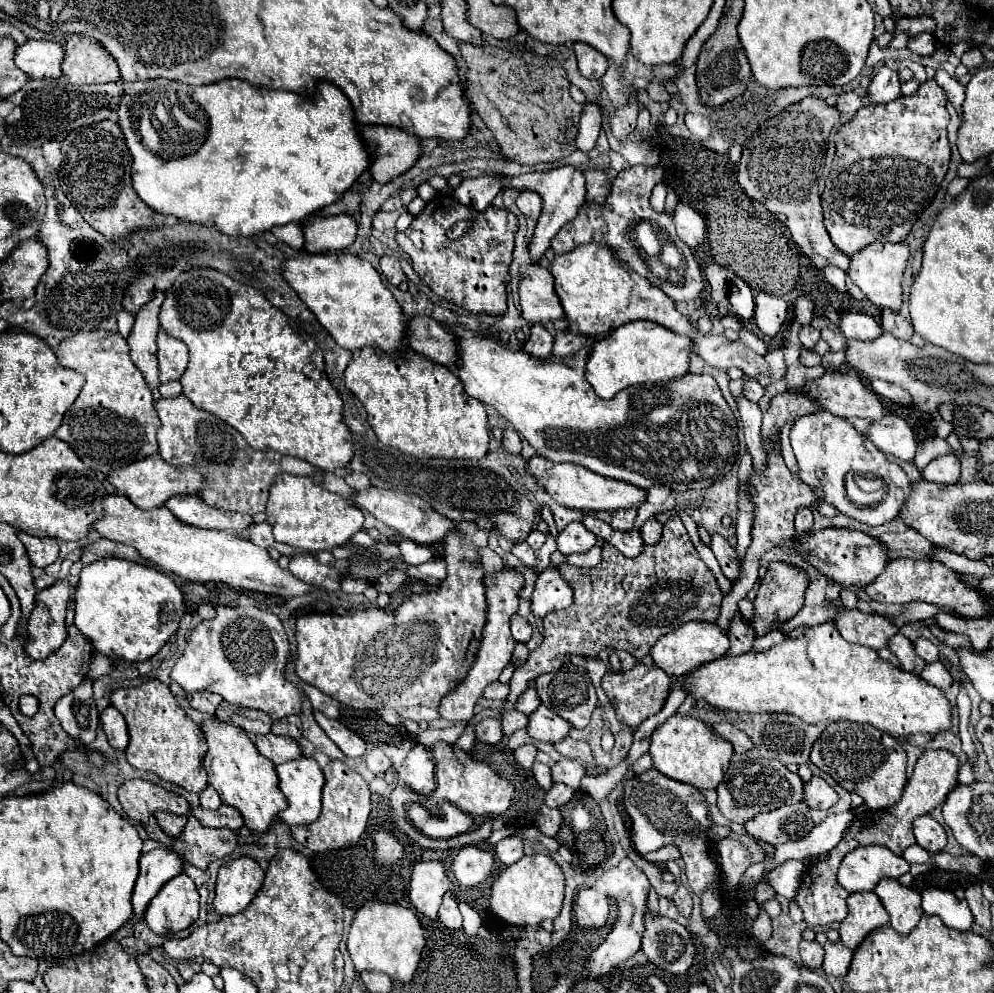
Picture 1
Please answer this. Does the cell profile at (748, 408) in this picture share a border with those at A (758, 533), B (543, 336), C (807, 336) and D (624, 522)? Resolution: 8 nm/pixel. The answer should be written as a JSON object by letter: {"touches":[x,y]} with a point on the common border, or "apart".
{"A":{"touches":[765,469]},"B":"apart","C":"apart","D":"apart"}

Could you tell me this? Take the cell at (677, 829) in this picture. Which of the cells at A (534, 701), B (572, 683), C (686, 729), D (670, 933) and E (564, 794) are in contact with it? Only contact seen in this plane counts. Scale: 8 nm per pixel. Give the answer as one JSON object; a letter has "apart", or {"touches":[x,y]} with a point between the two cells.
{"A":"apart","B":"apart","C":{"touches":[676,780]},"D":"apart","E":"apart"}

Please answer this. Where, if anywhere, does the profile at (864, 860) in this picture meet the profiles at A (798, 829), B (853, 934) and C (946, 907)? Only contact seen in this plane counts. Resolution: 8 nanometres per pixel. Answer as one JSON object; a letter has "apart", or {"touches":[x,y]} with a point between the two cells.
{"A":"apart","B":{"touches":[861,891]},"C":"apart"}

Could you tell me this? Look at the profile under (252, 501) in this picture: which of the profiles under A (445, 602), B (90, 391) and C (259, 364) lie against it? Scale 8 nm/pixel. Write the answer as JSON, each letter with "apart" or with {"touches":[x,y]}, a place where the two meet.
{"A":"apart","B":{"touches":[158,428]},"C":{"touches":[245,438]}}

